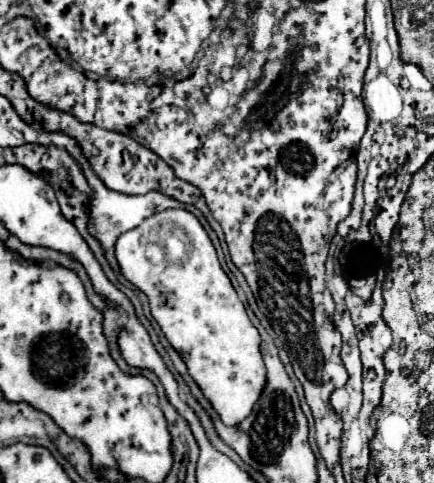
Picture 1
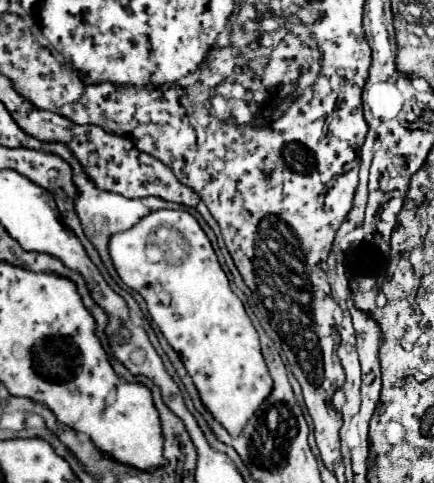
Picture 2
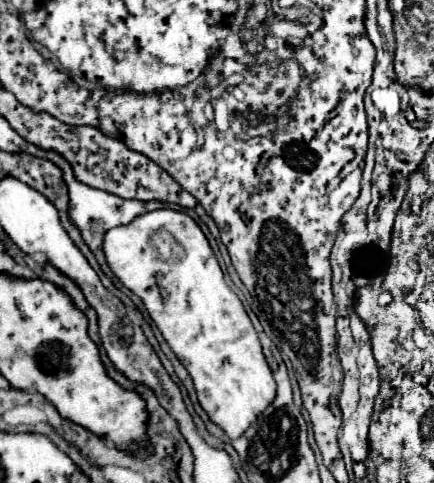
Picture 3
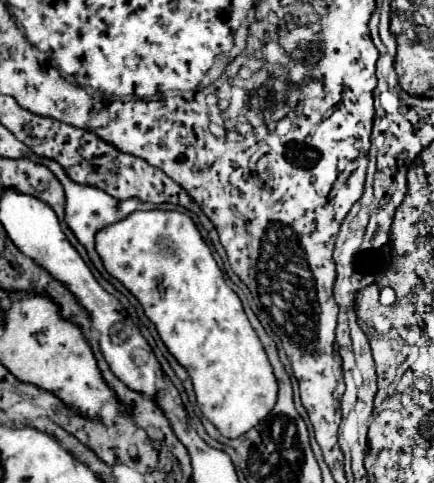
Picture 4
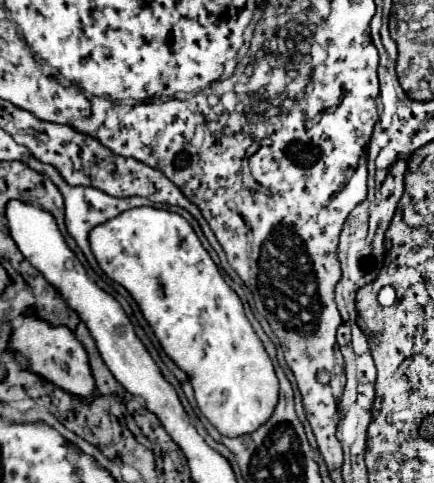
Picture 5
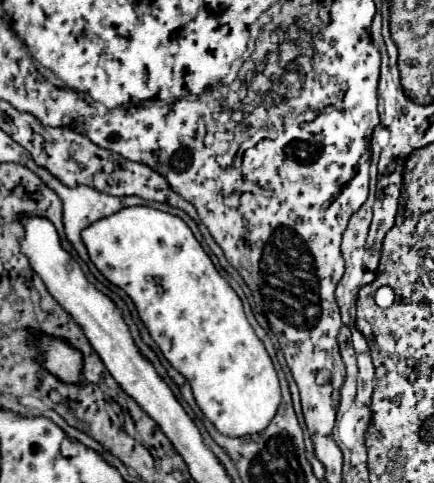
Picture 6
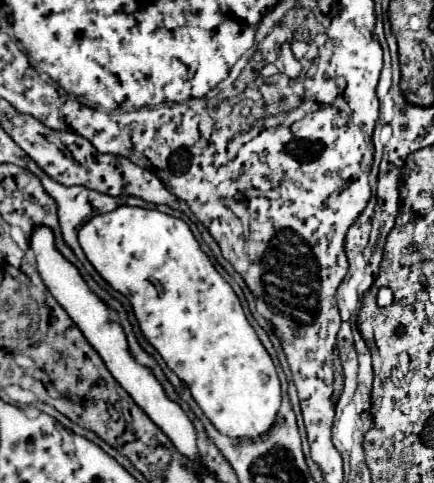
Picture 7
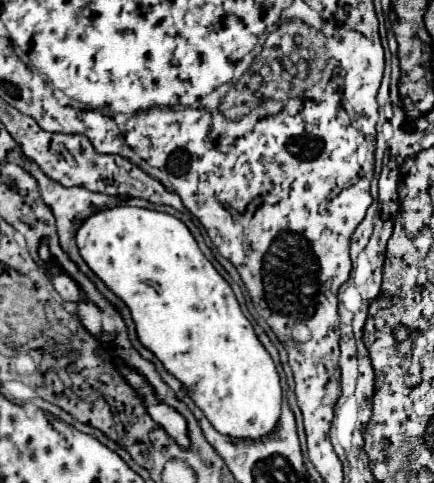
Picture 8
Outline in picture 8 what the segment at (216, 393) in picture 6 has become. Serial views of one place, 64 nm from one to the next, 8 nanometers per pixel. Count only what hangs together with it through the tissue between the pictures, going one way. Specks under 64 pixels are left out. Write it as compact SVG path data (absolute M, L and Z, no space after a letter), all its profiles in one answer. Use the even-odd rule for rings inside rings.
M116 206L92 214L78 228L76 244L94 274L130 308L140 342L186 386L190 398L220 434L256 440L274 430L282 404L276 366L260 344L250 320L242 314L230 284L202 254L198 242L182 220L156 210Z

